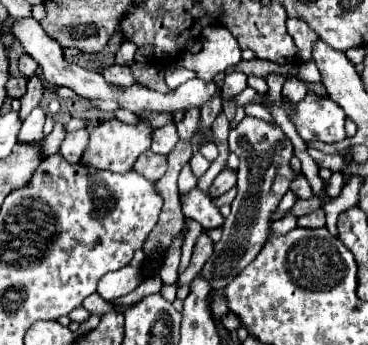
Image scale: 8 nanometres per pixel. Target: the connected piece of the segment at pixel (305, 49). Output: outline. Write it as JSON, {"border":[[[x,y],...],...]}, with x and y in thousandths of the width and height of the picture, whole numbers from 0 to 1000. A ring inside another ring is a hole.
{"border":[[[785,52],[780,58],[780,87],[807,133],[807,174],[813,180],[845,180],[851,162],[845,162],[845,139],[856,128],[856,93],[829,70],[829,64],[813,64],[802,52]]]}

